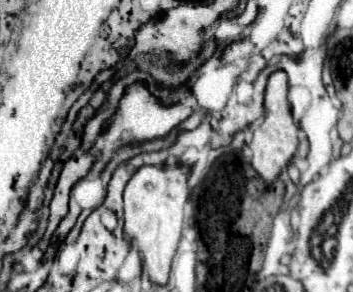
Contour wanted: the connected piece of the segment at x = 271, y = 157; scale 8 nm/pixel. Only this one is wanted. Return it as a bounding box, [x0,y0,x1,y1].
[251,70,299,186]

